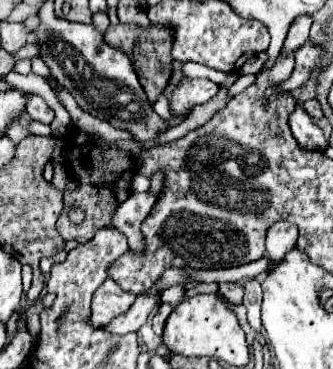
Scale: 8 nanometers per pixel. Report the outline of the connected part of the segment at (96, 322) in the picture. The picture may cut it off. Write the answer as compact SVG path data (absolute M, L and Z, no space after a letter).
M107 277L93 293L91 301L91 325L103 327L117 315L125 313L133 305L135 295L123 291L111 277Z

